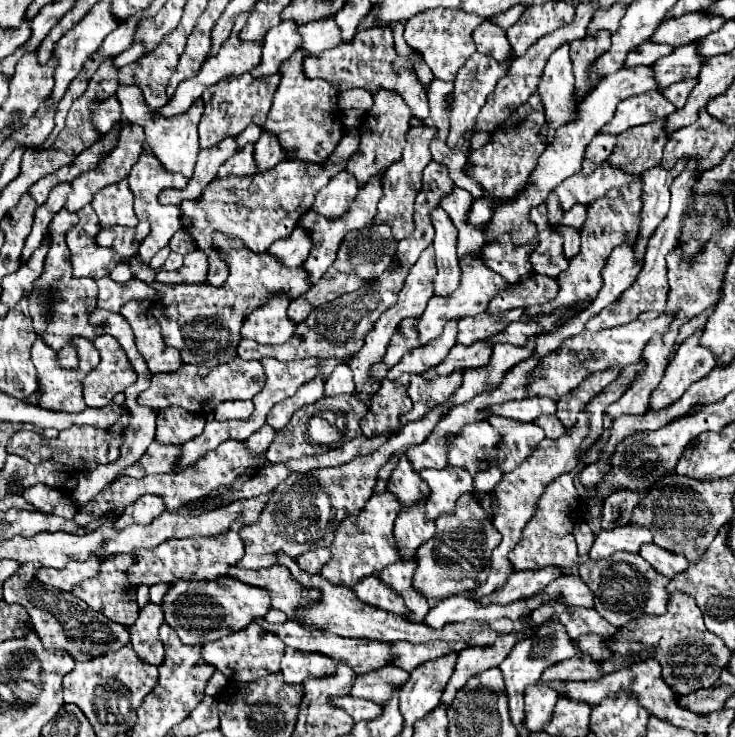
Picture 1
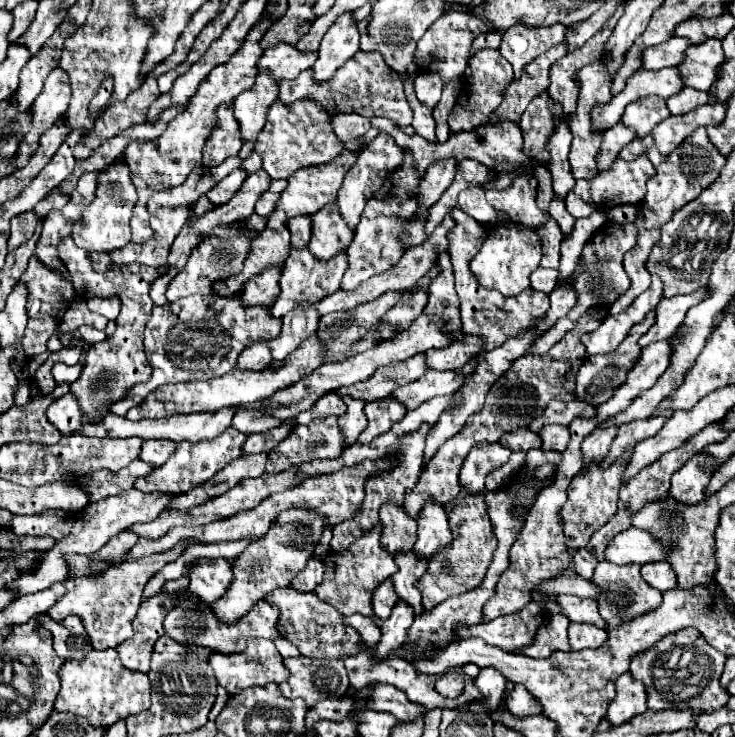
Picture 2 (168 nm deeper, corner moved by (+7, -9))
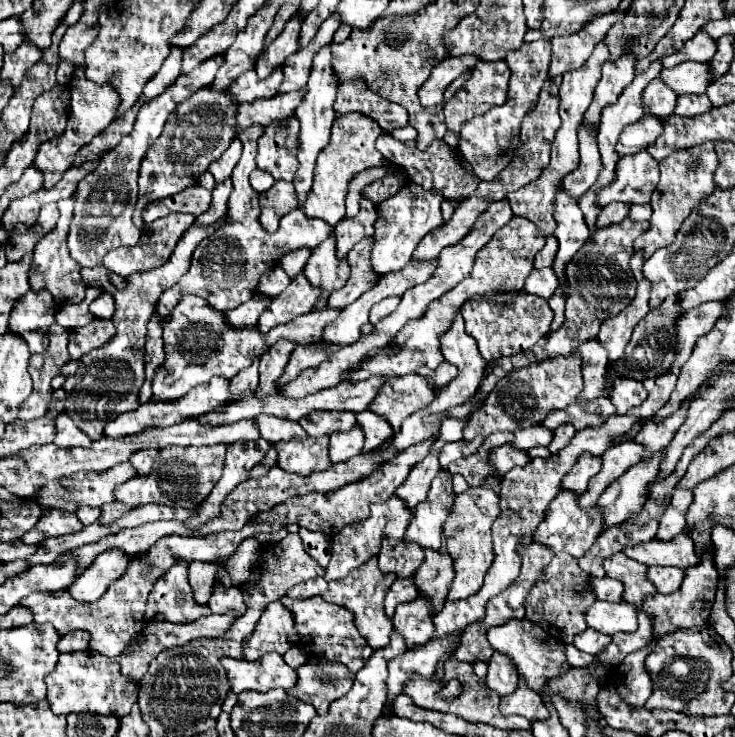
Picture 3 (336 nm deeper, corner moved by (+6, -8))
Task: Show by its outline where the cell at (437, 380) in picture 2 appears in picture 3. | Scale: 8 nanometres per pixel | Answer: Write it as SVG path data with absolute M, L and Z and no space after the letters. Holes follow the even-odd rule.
M410 373L404 377L390 377L380 387L368 409L384 415L392 429L398 431L410 413L430 405L434 397L434 391L430 391L430 379L422 379L418 373Z

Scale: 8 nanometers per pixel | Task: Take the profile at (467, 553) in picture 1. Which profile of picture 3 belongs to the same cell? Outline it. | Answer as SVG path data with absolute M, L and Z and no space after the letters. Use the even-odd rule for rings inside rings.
M470 487L468 491L456 495L450 513L444 523L444 535L448 553L454 559L456 577L450 585L450 595L446 595L446 601L458 601L474 595L482 583L484 575L490 569L490 563L494 561L492 551L492 523L500 513L498 495L490 487Z

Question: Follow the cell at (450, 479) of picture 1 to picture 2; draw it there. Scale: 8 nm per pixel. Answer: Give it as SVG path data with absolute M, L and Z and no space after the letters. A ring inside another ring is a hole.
M433 502L425 504L417 524L419 524L419 532L413 548L417 558L431 560L441 548L451 544L453 534L449 532L447 512L441 504L433 504Z

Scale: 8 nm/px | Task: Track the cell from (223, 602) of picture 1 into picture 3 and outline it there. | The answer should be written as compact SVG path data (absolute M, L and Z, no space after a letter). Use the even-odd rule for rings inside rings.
M270 603L262 617L258 619L258 627L254 627L254 635L244 643L244 657L258 659L268 651L276 651L284 655L290 647L294 647L298 633L294 629L292 613L280 603Z

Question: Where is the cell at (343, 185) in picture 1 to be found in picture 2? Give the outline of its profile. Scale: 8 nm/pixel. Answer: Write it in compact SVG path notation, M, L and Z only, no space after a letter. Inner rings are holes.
M335 202L327 204L323 212L317 212L317 216L311 218L313 218L313 236L309 242L309 250L317 260L327 262L349 248L353 232L345 224L345 220L341 220Z

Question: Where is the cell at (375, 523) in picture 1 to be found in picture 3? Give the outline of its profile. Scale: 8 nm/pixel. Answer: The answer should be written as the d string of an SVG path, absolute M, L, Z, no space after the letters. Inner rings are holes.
M374 557L374 559L368 559L366 563L362 563L362 567L358 567L358 571L350 571L350 575L330 581L326 595L322 595L322 599L352 611L354 625L358 627L362 637L366 637L366 641L372 649L380 649L380 647L388 645L390 631L392 631L392 621L384 615L384 595L386 595L390 583L394 583L394 575L382 575L382 571L378 571L378 559Z

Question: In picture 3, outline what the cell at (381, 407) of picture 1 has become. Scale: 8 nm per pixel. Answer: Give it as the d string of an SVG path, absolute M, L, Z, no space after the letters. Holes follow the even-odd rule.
M360 411L356 415L358 423L362 425L362 431L366 435L366 441L364 441L364 453L380 447L386 439L390 439L394 435L392 427L386 423L386 419L382 419L380 415L374 415L372 411Z

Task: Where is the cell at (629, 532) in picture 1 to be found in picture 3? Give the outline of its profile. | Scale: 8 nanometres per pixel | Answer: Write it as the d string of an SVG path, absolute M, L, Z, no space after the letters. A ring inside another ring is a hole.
M678 533L670 541L650 539L646 543L638 543L638 547L626 547L626 557L644 563L644 565L670 565L688 569L700 561L700 555L694 549L692 539L686 533Z

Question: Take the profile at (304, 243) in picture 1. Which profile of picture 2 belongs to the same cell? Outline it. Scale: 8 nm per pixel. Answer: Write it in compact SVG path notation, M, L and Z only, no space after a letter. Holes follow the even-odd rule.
M267 268L265 272L261 272L261 276L255 276L249 282L245 282L241 292L241 306L243 308L273 306L273 302L279 296L279 284L277 284L279 276L281 268Z

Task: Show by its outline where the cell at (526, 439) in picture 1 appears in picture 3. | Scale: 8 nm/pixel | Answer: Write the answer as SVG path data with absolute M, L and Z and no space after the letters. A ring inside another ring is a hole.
M532 425L528 429L520 429L514 433L514 441L512 447L518 449L530 449L530 447L540 447L540 445L548 445L552 441L552 431L542 427L542 425Z

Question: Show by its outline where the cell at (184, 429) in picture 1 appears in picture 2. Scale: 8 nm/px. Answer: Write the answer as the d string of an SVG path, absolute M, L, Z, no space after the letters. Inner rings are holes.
M147 440L143 444L143 450L141 450L141 456L139 458L143 462L159 468L173 454L173 448L175 448L175 444L169 444L165 440Z

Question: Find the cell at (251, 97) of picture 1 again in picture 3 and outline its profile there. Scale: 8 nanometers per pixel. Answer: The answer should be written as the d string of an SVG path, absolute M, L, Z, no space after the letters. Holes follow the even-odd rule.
M236 137L230 143L230 147L220 155L220 159L216 159L214 163L210 163L210 167L208 167L208 171L216 177L216 181L224 181L226 177L232 175L232 169L238 163L240 153L242 153L242 141Z

